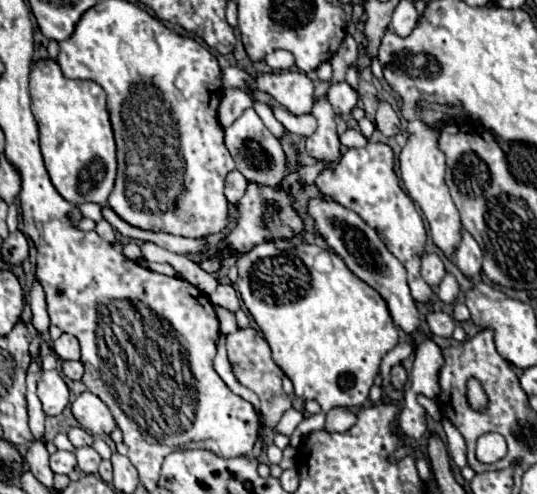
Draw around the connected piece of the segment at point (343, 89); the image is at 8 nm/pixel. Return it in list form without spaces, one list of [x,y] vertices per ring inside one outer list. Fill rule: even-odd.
[[[340,82],[340,84],[332,84],[328,88],[326,100],[330,102],[332,110],[338,116],[344,116],[344,114],[350,114],[352,108],[358,104],[358,92],[352,90],[346,82]]]

